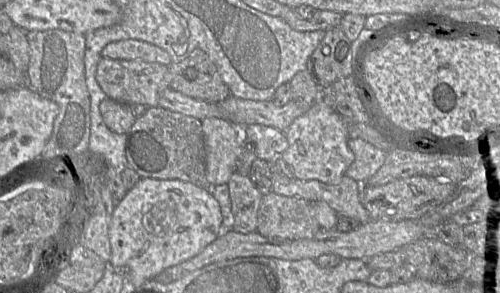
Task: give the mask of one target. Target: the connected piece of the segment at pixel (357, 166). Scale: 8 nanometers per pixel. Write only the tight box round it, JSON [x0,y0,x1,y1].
[345,138,387,183]

